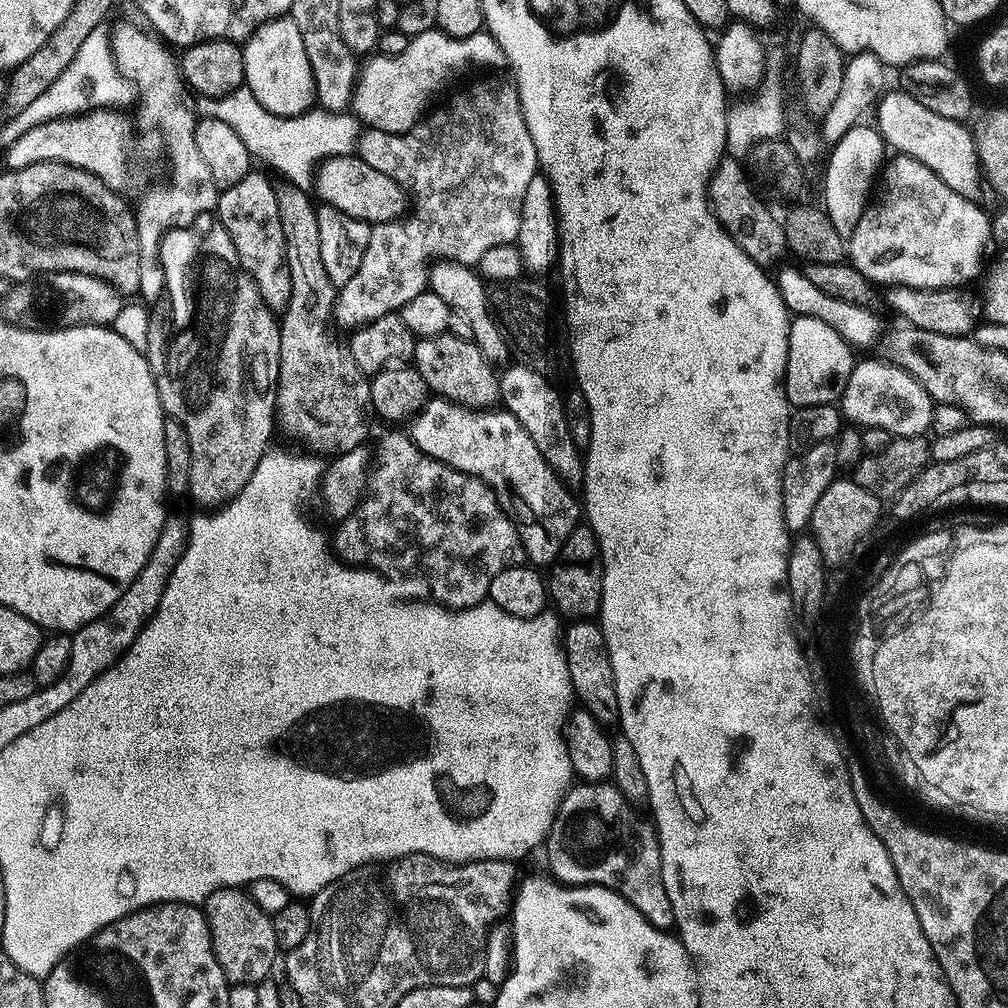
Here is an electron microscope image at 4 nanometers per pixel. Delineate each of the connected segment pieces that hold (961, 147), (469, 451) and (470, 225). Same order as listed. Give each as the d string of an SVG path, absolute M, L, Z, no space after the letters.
M903 90L895 91L885 91L875 109L875 123L885 145L893 153L914 158L922 162L922 166L934 170L934 174L938 174L938 178L942 178L950 190L962 194L967 200L979 201L982 169L976 153L976 139L971 131L959 120L942 118L942 114L934 114L934 110L926 110L922 102L914 102L914 98Z
M432 398L412 417L410 435L418 450L454 470L478 477L496 495L516 528L519 547L528 555L529 565L552 566L561 559L564 544L581 523L582 508L558 474L550 470L518 418L503 410L473 410Z
M505 80L474 81L469 88L454 93L448 104L433 107L409 132L383 132L365 127L357 136L355 155L366 166L374 166L374 170L382 170L382 174L394 178L410 194L411 204L410 211L399 219L371 225L370 242L366 254L362 254L358 274L350 282L339 285L336 294L332 314L337 329L355 330L391 312L399 313L410 298L428 288L426 269L435 261L453 260L476 266L486 250L515 241L522 214L522 194L526 194L530 178L538 175L538 161L530 132L526 130L516 85Z

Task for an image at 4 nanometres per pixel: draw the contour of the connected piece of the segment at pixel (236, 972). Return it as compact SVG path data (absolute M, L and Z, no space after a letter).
M243 887L219 888L204 900L202 911L212 939L212 949L229 985L254 984L269 979L272 963L278 960L274 926L268 915Z

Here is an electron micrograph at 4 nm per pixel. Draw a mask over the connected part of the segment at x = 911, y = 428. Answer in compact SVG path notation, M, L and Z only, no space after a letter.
M809 315L793 317L788 325L787 370L783 379L789 405L805 408L835 403L852 376L852 396L856 400L843 405L842 412L847 419L849 416L853 420L850 420L853 425L890 430L893 438L924 436L932 426L934 401L931 394L910 378L906 370L880 358L854 369L853 352L853 347L820 318L810 318Z

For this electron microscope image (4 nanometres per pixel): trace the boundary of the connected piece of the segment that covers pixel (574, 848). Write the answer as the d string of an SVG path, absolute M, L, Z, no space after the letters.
M580 782L569 788L560 801L552 829L548 831L546 849L548 860L552 863L551 875L569 886L596 884L600 888L614 890L655 928L668 930L674 925L674 910L670 906L670 898L666 898L666 886L662 886L660 839L656 837L655 827L647 819L640 820L636 812L639 811L611 782Z

